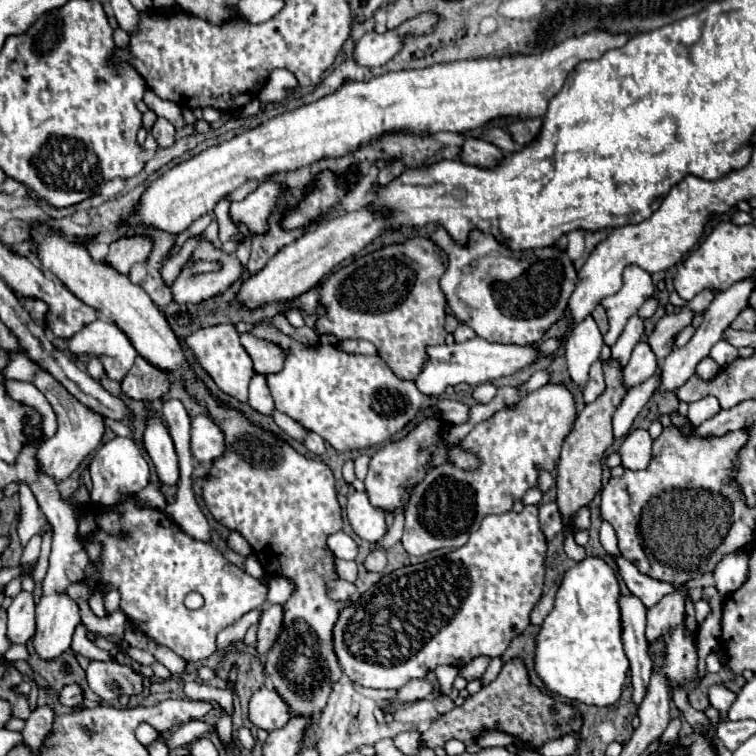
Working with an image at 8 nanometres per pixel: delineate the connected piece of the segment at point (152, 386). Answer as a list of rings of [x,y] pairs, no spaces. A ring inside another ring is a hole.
[[[138,355],[134,367],[128,371],[128,375],[122,379],[120,385],[122,385],[122,395],[136,401],[152,403],[160,401],[170,391],[172,377]]]

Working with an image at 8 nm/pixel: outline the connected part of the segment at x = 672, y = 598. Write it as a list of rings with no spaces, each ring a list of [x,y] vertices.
[[[682,585],[680,591],[666,595],[658,605],[646,611],[646,639],[654,643],[654,639],[662,639],[670,627],[678,627],[684,623],[684,597],[688,593],[688,585]]]

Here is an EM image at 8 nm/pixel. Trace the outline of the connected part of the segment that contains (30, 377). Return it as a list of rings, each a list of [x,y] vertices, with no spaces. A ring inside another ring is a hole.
[[[16,351],[10,355],[10,363],[6,363],[6,379],[18,379],[18,381],[34,383],[44,393],[44,397],[50,401],[50,405],[56,413],[56,419],[58,419],[58,431],[54,437],[42,441],[36,455],[38,455],[42,469],[48,475],[52,475],[58,483],[64,481],[66,477],[70,477],[78,469],[78,465],[102,441],[102,435],[106,431],[104,415],[98,415],[98,411],[90,411],[90,407],[82,407],[82,403],[78,403],[78,399],[74,399],[74,395],[70,395],[66,391],[66,387],[62,387],[62,383],[58,383],[48,371],[42,371],[42,367],[38,367],[38,363],[26,359],[26,353],[22,353],[22,351]]]

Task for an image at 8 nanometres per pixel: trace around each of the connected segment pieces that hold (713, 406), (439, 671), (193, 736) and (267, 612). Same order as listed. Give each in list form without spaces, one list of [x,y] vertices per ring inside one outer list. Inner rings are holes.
[[[706,397],[706,399],[700,399],[700,401],[694,401],[690,403],[690,409],[688,409],[688,419],[692,425],[700,425],[702,421],[714,417],[716,413],[720,411],[720,405],[718,405],[718,399],[714,397]]]
[[[440,665],[440,667],[436,667],[434,673],[438,677],[438,683],[442,687],[442,693],[444,695],[450,695],[450,689],[452,689],[452,683],[454,683],[454,679],[458,675],[458,669],[456,667],[450,667],[450,665]]]
[[[188,721],[180,727],[176,727],[174,731],[168,733],[168,739],[160,735],[160,741],[166,743],[170,749],[176,749],[176,747],[186,747],[190,743],[194,743],[196,739],[204,737],[206,733],[214,733],[216,727],[206,723],[206,721]]]
[[[272,605],[264,609],[260,617],[258,643],[256,643],[256,651],[260,655],[270,651],[270,647],[274,645],[274,639],[278,639],[278,631],[282,631],[282,605]]]

